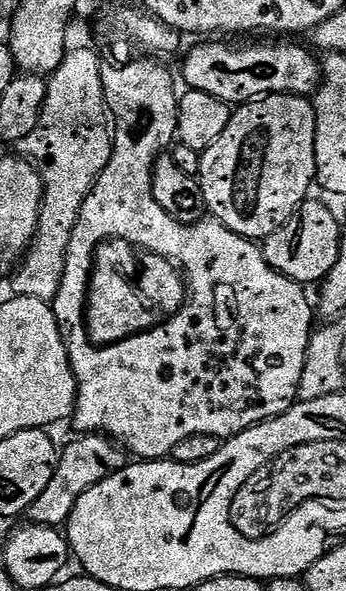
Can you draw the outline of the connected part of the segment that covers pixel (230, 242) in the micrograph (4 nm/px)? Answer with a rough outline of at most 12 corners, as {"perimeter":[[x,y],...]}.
{"perimeter":[[102,68],[113,150],[75,231],[125,285],[81,321],[71,421],[134,458],[286,413],[302,286],[153,194],[179,89]]}

